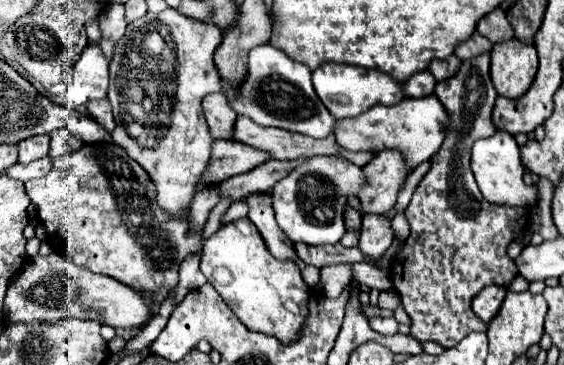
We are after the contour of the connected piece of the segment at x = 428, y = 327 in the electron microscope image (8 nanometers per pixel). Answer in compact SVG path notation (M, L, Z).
M484 52L462 62L456 76L436 84L434 96L448 112L446 140L430 158L430 170L404 210L410 236L404 240L402 272L394 278L394 286L402 298L402 308L412 320L410 334L420 342L432 340L452 348L470 332L486 330L488 324L472 312L470 302L484 286L508 286L516 276L516 264L508 258L506 248L516 224L518 230L526 226L528 212L486 202L470 170L474 140L496 132L492 108L498 94L490 80L490 54Z

